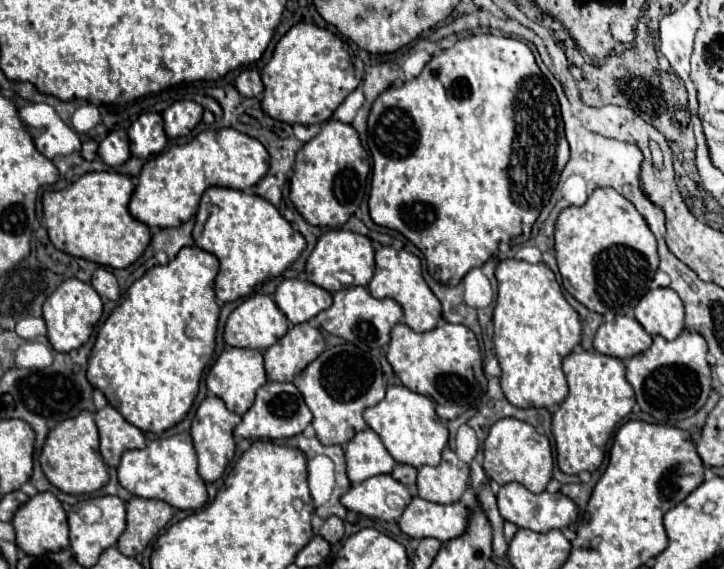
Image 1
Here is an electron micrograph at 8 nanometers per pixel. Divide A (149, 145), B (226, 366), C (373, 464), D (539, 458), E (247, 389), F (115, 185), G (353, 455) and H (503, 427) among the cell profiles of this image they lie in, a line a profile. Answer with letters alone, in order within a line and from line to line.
A
B E
C G
D H
F

